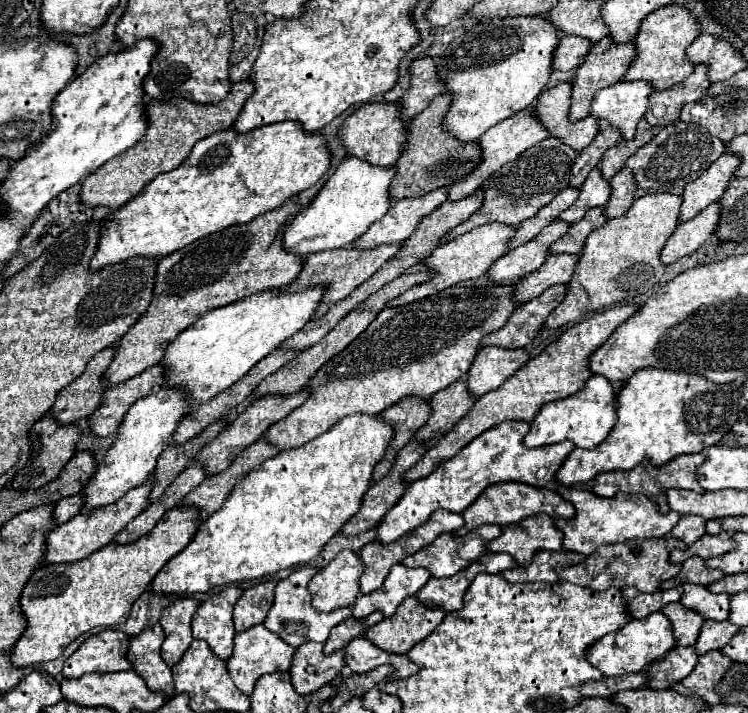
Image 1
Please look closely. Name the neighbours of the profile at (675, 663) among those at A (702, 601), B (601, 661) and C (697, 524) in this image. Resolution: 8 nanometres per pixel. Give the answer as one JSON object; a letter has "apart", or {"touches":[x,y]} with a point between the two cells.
{"A":"apart","B":{"touches":[660,658]},"C":"apart"}

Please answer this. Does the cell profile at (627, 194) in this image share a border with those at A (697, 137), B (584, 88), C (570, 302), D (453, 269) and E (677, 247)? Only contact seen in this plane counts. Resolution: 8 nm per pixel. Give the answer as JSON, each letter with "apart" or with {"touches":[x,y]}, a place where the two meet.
{"A":{"touches":[633,176]},"B":"apart","C":{"touches":[626,212]},"D":"apart","E":"apart"}

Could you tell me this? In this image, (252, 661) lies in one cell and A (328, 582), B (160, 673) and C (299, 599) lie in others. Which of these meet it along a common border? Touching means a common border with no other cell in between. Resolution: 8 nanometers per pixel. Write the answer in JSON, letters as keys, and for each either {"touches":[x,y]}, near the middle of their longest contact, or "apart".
{"A":"apart","B":"apart","C":{"touches":[279,635]}}

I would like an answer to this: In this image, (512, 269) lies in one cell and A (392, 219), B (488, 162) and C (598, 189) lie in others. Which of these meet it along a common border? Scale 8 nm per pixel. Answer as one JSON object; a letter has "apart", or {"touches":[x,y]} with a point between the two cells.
{"A":"apart","B":"apart","C":{"touches":[563,221]}}

